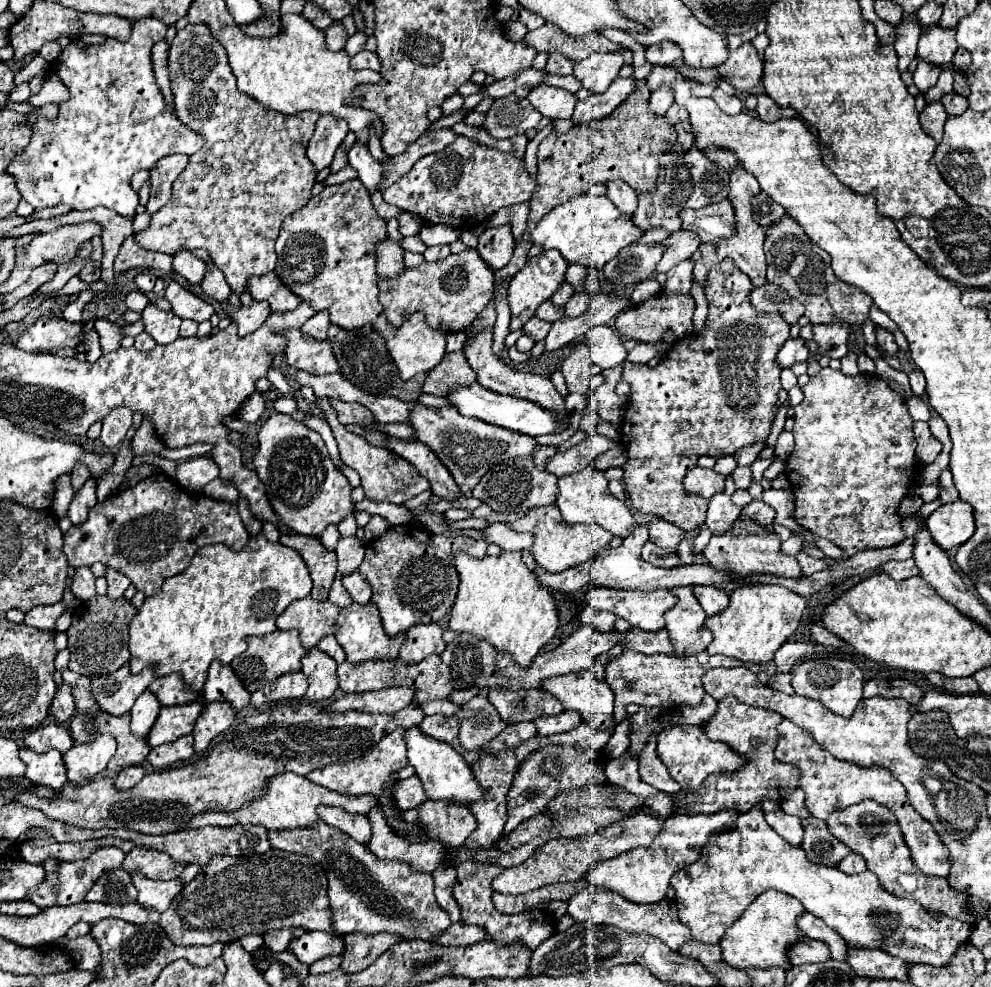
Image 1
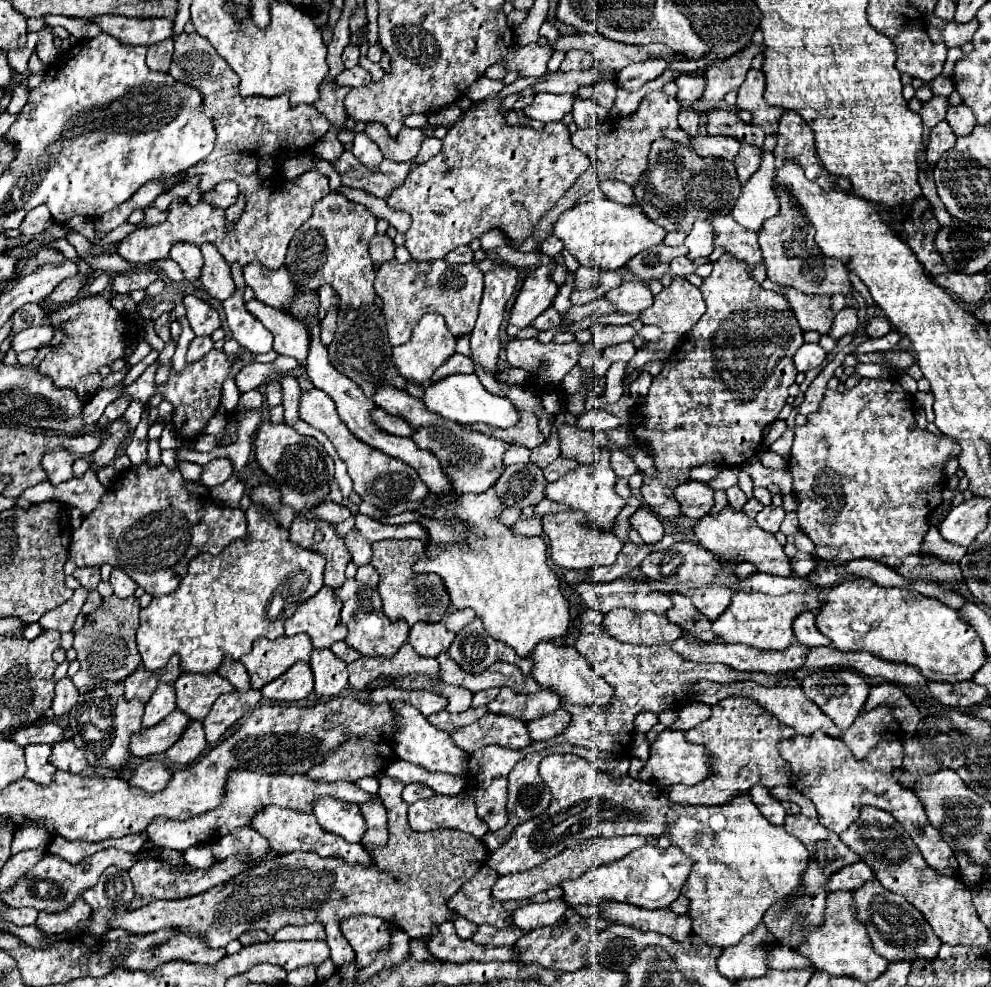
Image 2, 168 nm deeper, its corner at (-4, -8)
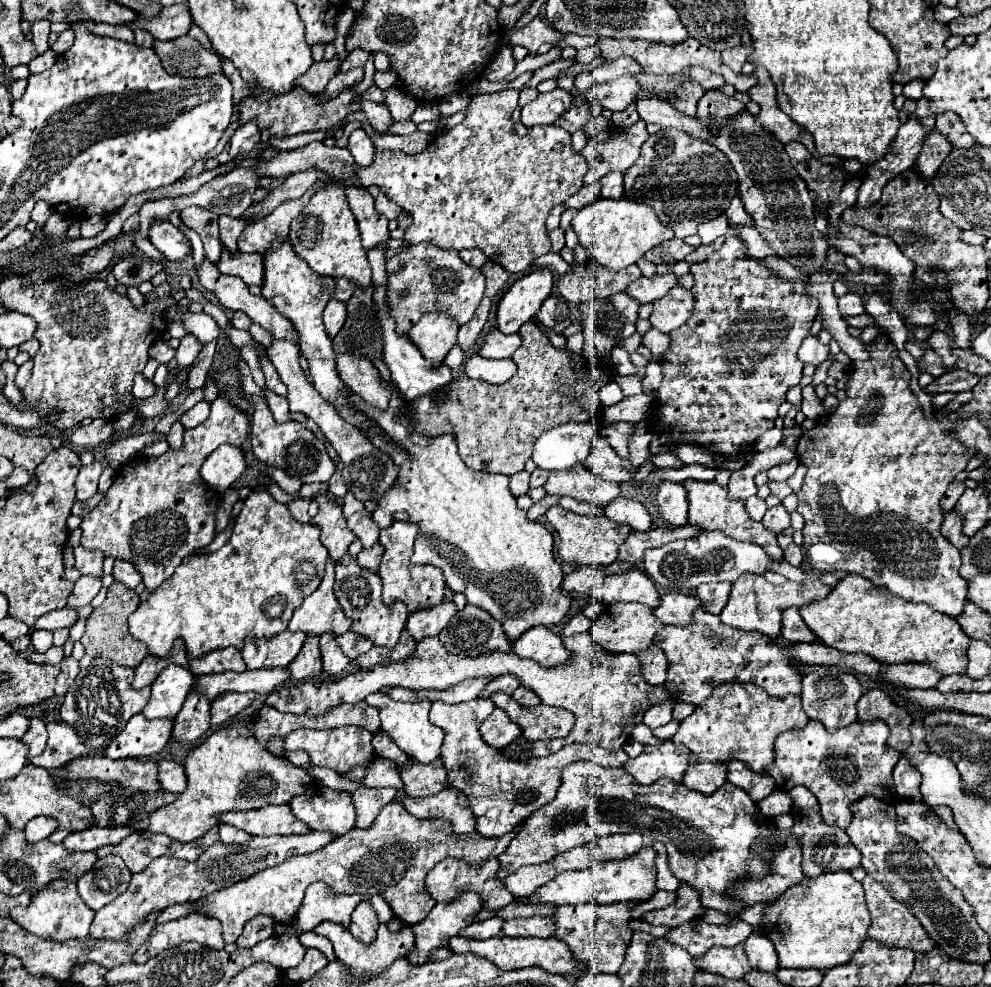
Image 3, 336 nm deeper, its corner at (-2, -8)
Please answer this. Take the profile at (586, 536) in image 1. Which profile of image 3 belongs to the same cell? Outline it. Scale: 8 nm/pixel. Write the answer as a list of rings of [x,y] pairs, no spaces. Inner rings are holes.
[[[552,506],[546,512],[546,522],[554,526],[554,530],[558,532],[562,560],[572,564],[600,564],[600,566],[612,564],[618,556],[620,544],[632,532],[632,528],[628,528],[626,524],[618,524],[606,516],[580,516],[560,506]]]

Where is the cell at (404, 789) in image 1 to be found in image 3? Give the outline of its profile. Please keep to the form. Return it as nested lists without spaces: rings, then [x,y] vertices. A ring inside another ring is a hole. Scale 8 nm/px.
[[[412,760],[408,766],[400,766],[400,778],[404,782],[404,790],[410,796],[432,796],[446,788],[448,772],[442,760],[434,760],[432,764],[420,764]]]

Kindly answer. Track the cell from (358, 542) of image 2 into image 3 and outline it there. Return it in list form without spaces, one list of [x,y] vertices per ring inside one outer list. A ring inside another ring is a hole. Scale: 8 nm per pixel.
[[[354,512],[350,518],[348,518],[348,528],[362,540],[362,546],[364,548],[370,548],[372,544],[378,542],[378,534],[380,534],[380,528],[378,524],[372,520],[372,516],[368,512]]]

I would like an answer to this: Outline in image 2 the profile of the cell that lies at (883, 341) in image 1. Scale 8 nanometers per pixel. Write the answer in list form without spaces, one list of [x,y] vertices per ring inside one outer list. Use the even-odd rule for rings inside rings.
[[[872,318],[870,322],[868,322],[868,326],[866,326],[866,334],[870,336],[870,338],[882,338],[882,336],[886,336],[888,332],[892,330],[892,326],[888,324],[888,320],[886,318]]]

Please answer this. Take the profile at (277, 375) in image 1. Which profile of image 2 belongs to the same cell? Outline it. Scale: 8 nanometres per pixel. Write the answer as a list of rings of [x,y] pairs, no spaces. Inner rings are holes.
[[[236,290],[228,300],[222,302],[226,312],[226,322],[232,330],[234,340],[254,354],[266,354],[272,350],[272,334],[264,324],[246,310],[242,300],[244,290]]]

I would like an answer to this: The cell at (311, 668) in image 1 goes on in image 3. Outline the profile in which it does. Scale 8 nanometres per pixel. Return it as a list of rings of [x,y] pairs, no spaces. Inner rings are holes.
[[[324,632],[320,636],[320,652],[322,652],[322,662],[324,662],[324,672],[328,676],[340,676],[346,670],[346,666],[350,664],[348,656],[336,644],[334,634]]]

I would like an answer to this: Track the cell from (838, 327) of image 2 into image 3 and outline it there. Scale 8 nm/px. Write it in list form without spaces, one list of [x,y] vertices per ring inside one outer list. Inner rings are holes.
[[[848,292],[838,298],[838,306],[842,316],[858,316],[864,314],[864,302],[856,292]]]

